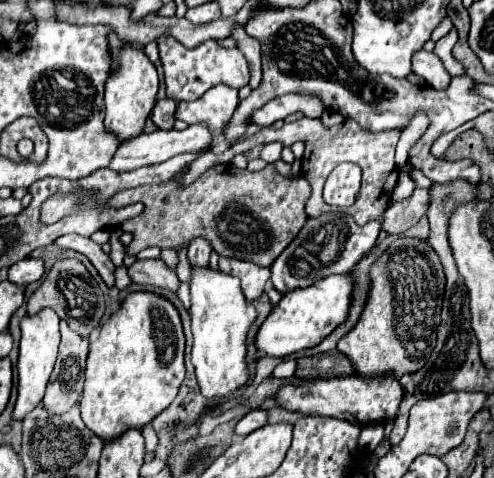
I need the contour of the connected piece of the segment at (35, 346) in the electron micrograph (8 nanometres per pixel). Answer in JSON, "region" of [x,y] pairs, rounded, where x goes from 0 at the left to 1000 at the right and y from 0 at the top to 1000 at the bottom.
{"region":[[[87,644],[67,661],[51,661],[43,669],[43,720],[38,720],[38,757],[34,757],[34,778],[38,778],[38,828],[34,845],[26,858],[26,874],[51,874],[55,862],[63,862],[91,824],[91,808],[99,799],[99,787],[107,778],[107,762],[115,749],[115,724],[119,724],[119,661],[103,644]]]}

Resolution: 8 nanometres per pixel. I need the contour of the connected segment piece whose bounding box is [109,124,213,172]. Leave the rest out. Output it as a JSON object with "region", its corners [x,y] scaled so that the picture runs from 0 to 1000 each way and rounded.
{"region":[[[391,259],[379,272],[362,276],[362,272],[314,272],[314,276],[285,276],[273,289],[261,289],[253,297],[245,297],[245,305],[237,310],[233,326],[225,331],[221,351],[233,360],[257,360],[285,351],[285,347],[302,347],[302,343],[318,343],[318,339],[334,339],[338,331],[366,322],[366,318],[399,318],[411,314],[415,305],[423,305],[431,293],[431,280],[419,272],[415,259]]]}

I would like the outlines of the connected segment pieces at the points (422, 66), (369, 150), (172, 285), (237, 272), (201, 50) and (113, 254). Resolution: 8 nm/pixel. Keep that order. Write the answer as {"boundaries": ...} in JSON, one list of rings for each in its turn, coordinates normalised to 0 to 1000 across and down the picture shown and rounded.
{"boundaries":[[[[848,105],[836,113],[836,151],[852,159],[860,172],[868,172],[877,184],[901,188],[909,180],[909,155],[897,142],[893,126],[877,109]]],[[[609,247],[601,255],[589,255],[589,259],[577,259],[569,272],[557,272],[557,268],[532,268],[524,280],[516,280],[512,289],[488,289],[480,297],[468,301],[468,310],[447,322],[447,326],[435,326],[431,318],[407,326],[391,347],[383,347],[383,356],[370,364],[366,372],[366,385],[387,385],[399,377],[399,368],[407,368],[423,347],[431,343],[443,343],[443,339],[464,339],[476,322],[484,318],[500,318],[504,310],[520,305],[520,301],[545,301],[553,293],[565,293],[565,297],[593,297],[593,293],[613,293],[617,297],[617,322],[613,322],[613,343],[609,343],[609,368],[626,377],[630,393],[634,393],[634,406],[621,423],[621,452],[642,452],[642,448],[654,448],[664,441],[684,441],[678,431],[670,431],[654,418],[654,391],[662,377],[670,356],[690,343],[690,339],[723,339],[727,351],[733,356],[731,391],[727,397],[725,414],[719,418],[715,431],[706,431],[698,444],[711,448],[727,469],[739,469],[755,456],[767,456],[767,448],[775,444],[779,427],[787,423],[787,406],[796,402],[796,389],[804,385],[804,347],[796,339],[796,322],[800,322],[800,301],[808,293],[808,272],[779,272],[779,276],[743,276],[735,272],[723,255],[715,251],[698,251],[682,264],[670,264],[670,268],[658,268],[650,259],[650,251],[630,251],[630,247]]],[[[326,540],[306,544],[277,544],[269,556],[257,561],[257,573],[269,590],[302,594],[302,598],[326,598],[342,607],[358,607],[362,582],[354,565],[346,565]]],[[[443,540],[443,565],[472,573],[488,586],[488,603],[500,628],[516,628],[532,615],[536,590],[545,586],[545,561],[528,561],[512,548],[480,544],[480,540]]],[[[322,79],[322,117],[330,130],[334,146],[334,180],[338,180],[338,201],[366,213],[366,209],[399,209],[407,205],[423,184],[439,176],[460,176],[468,184],[488,184],[504,172],[504,142],[496,130],[496,117],[468,100],[447,100],[435,92],[435,84],[411,88],[403,100],[374,100],[362,92],[354,79]]],[[[235,479],[225,487],[221,508],[225,513],[225,527],[221,531],[227,548],[235,559],[249,556],[249,544],[253,538],[253,515],[243,504],[243,494],[247,490],[245,479]]]]}

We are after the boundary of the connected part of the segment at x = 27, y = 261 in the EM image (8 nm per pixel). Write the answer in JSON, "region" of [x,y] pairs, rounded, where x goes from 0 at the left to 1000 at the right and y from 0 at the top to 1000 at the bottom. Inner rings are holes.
{"region":[[[47,540],[38,548],[30,548],[18,561],[18,590],[34,594],[34,598],[51,598],[63,590],[75,590],[91,569],[91,556],[83,544],[67,544],[67,540]]]}

